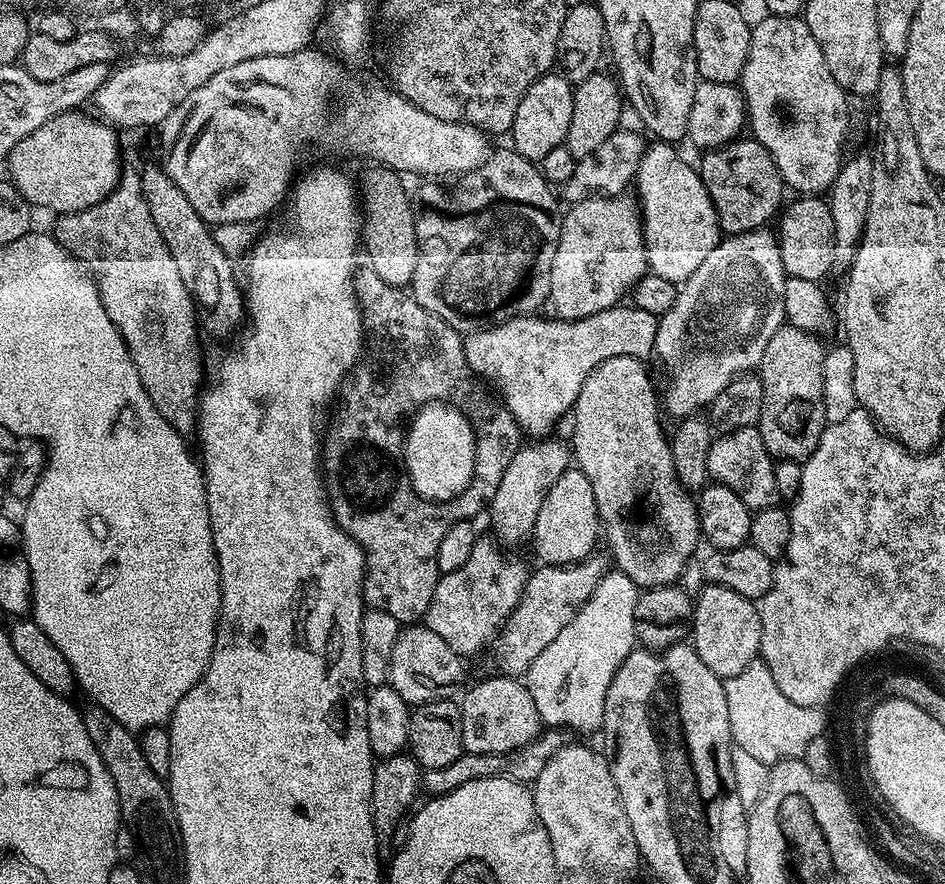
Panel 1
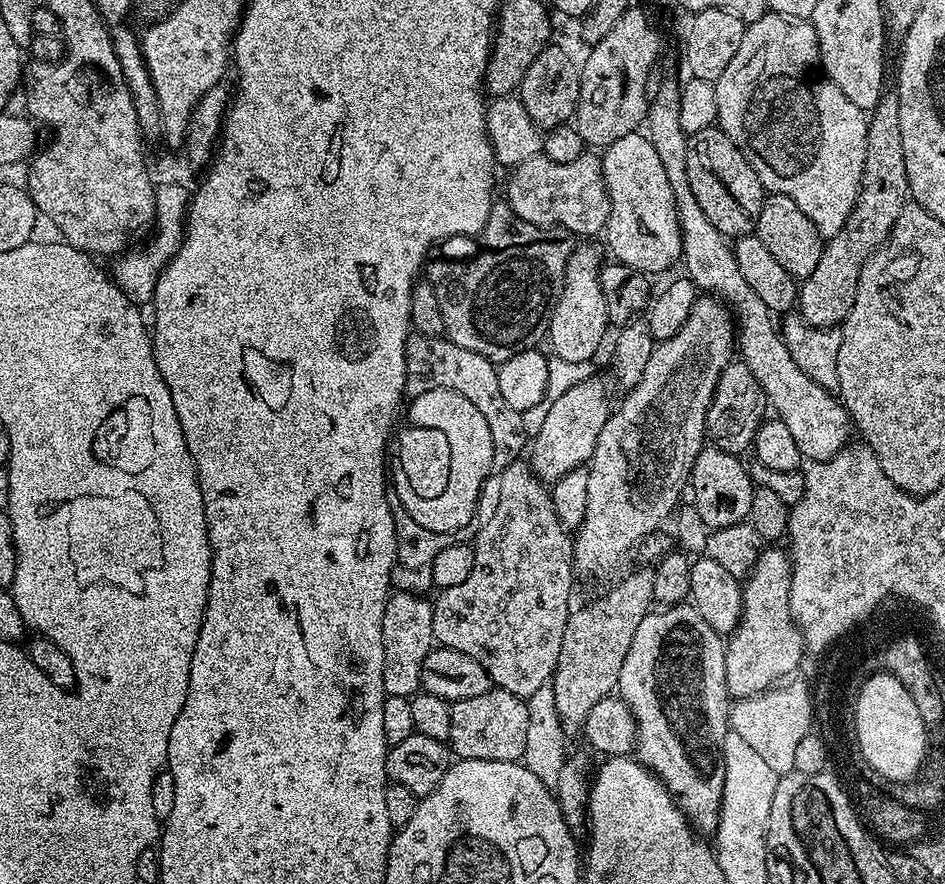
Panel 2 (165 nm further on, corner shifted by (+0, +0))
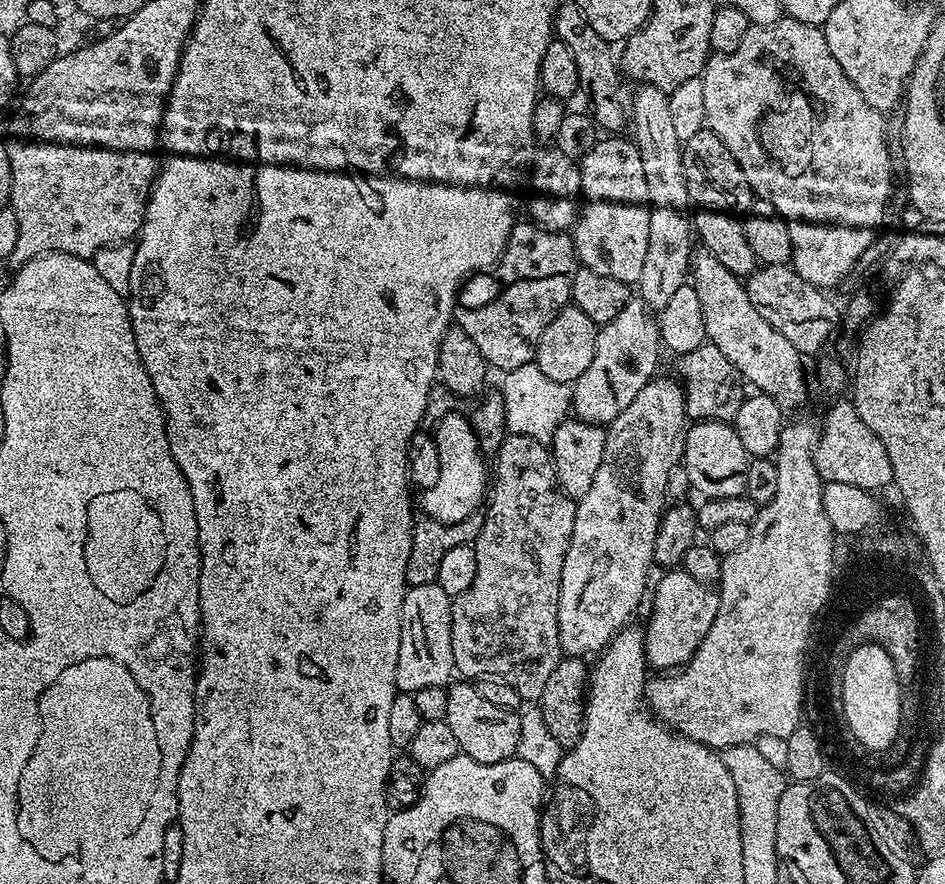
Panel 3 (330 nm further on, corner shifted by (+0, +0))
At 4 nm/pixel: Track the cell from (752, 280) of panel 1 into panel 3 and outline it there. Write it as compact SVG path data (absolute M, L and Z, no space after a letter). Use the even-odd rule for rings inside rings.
M654 378L642 386L642 390L638 390L638 398L634 398L634 402L630 402L630 406L626 406L626 410L622 410L622 414L607 425L602 466L598 466L594 483L576 506L574 534L570 534L558 598L560 651L568 656L584 658L587 652L599 653L631 621L628 619L632 611L643 600L645 603L650 588L648 568L653 567L654 538L669 499L667 480L684 459L684 434L690 424L688 412L684 409L683 387L675 379L660 379Z

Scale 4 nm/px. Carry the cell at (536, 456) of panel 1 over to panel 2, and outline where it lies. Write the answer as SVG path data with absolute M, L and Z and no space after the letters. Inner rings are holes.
M593 374L588 380L580 382L567 390L550 406L542 428L530 440L530 471L545 482L555 482L570 470L587 465L594 454L598 434L608 421L608 388Z

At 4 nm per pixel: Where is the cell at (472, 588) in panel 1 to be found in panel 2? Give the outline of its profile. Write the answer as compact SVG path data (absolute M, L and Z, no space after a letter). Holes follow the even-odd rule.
M523 459L516 460L510 466L499 469L498 475L500 475L500 481L496 484L496 509L492 512L492 517L485 522L480 528L480 533L477 534L476 540L474 539L474 570L470 570L470 578L466 578L466 582L462 582L459 586L450 586L449 588L443 589L439 593L440 597L435 597L432 605L432 613L434 614L434 640L437 645L445 648L453 648L458 650L462 654L470 654L470 658L474 658L474 662L479 662L484 669L488 671L488 677L492 680L493 685L498 688L504 688L510 694L521 698L527 698L534 694L534 690L545 687L551 681L552 674L556 670L556 663L558 662L558 654L562 650L562 634L566 630L566 622L570 615L570 607L568 603L572 600L572 576L574 577L574 540L570 535L569 529L562 526L562 522L558 522L558 514L554 514L554 502L552 501L552 493L549 485L545 481L540 480L535 474L530 471L529 465L525 463Z

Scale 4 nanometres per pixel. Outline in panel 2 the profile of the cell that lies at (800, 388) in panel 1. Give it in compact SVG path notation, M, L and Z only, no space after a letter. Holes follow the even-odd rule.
M888 90L881 96L876 107L871 109L868 119L866 162L854 210L850 210L850 218L846 218L842 230L838 230L838 234L827 237L822 250L822 258L818 258L818 266L814 266L812 273L799 285L798 315L806 323L815 328L834 328L843 325L844 320L850 314L850 306L854 306L854 294L858 294L858 278L862 274L862 266L888 239L901 208L909 203L909 200L906 162L902 150L902 126L898 122L898 94L895 90Z

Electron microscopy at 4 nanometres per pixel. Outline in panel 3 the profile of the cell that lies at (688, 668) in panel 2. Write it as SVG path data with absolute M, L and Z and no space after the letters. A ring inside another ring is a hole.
M668 570L663 575L657 584L655 581L654 591L650 596L652 613L644 628L644 657L653 669L679 670L698 650L702 638L706 638L706 630L714 626L720 594L715 587L704 584L689 572Z

